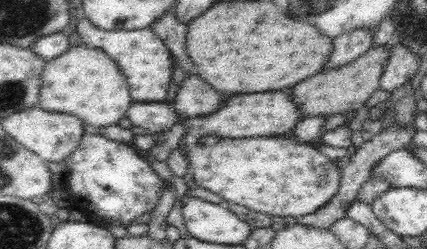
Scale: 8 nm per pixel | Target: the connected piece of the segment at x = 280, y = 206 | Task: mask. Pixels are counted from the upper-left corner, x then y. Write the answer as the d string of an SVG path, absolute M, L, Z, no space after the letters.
M263 136L248 138L224 137L213 145L198 145L190 139L186 149L191 170L191 183L206 188L221 196L229 204L241 204L256 212L269 215L301 217L317 211L336 194L342 178L341 168L336 160L330 160L317 147L287 136Z

